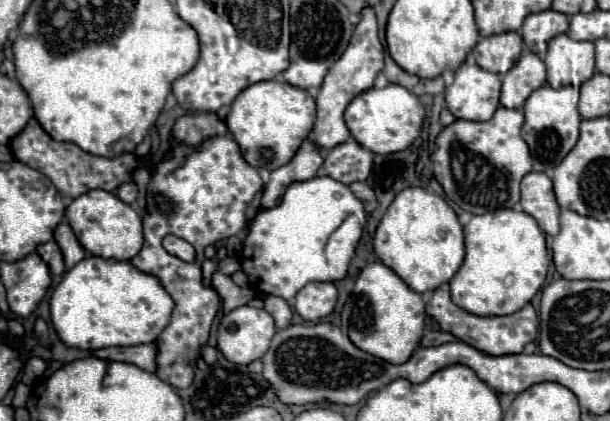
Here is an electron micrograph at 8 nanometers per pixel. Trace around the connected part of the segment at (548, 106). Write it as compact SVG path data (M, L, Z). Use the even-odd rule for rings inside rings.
M548 84L534 90L530 98L524 102L524 124L522 124L522 138L530 146L534 170L550 174L578 142L578 126L580 126L578 90L574 90L572 86L554 90Z

